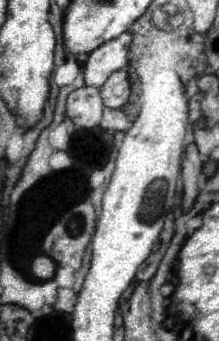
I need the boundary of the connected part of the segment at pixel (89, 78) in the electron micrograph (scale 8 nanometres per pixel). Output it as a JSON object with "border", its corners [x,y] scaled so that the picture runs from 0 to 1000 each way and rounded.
{"border":[[[562,97],[534,114],[507,114],[443,138],[388,185],[388,249],[470,255],[489,226],[525,208],[580,196],[580,155],[598,138],[598,97]]]}

